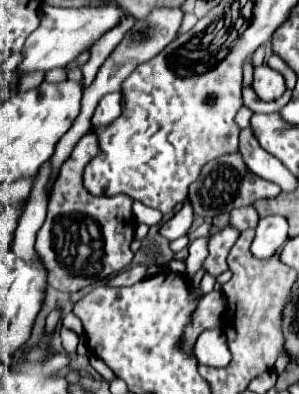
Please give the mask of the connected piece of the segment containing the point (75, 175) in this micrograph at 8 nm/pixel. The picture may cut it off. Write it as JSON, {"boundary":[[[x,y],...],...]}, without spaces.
{"boundary":[[[89,132],[87,136],[83,136],[77,142],[71,156],[63,162],[63,166],[59,170],[59,176],[53,184],[53,192],[49,196],[49,210],[47,210],[45,224],[37,232],[35,250],[39,252],[39,256],[43,256],[43,262],[47,264],[49,286],[53,286],[59,292],[71,294],[71,292],[79,292],[85,286],[105,282],[109,276],[121,272],[123,268],[127,268],[131,264],[131,248],[129,246],[135,238],[135,228],[137,228],[137,220],[131,212],[133,200],[127,194],[93,196],[83,186],[83,170],[91,162],[91,158],[95,158],[99,154],[99,150],[101,150],[99,138],[93,132]]]}

